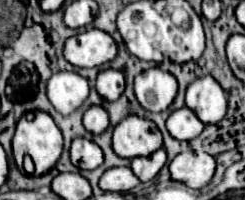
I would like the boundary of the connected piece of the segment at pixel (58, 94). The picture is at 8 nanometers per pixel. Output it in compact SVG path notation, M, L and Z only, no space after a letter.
M57 72L47 84L47 96L57 112L75 112L89 96L89 84L77 72Z

